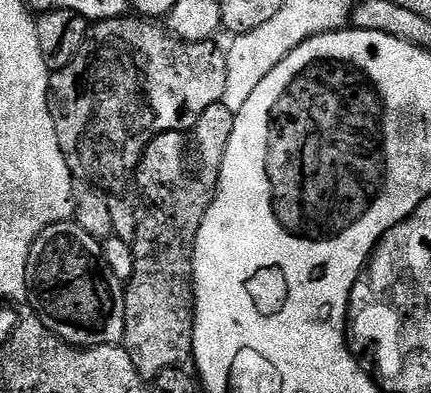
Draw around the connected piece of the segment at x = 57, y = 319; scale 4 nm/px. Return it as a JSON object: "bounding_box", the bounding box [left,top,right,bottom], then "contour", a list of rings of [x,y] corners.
{"bounding_box":[26,223,124,348],"contour":[[[76,223],[53,224],[36,238],[28,254],[26,300],[40,322],[74,348],[121,345],[124,341],[124,284],[113,276],[102,257],[100,241]]]}

